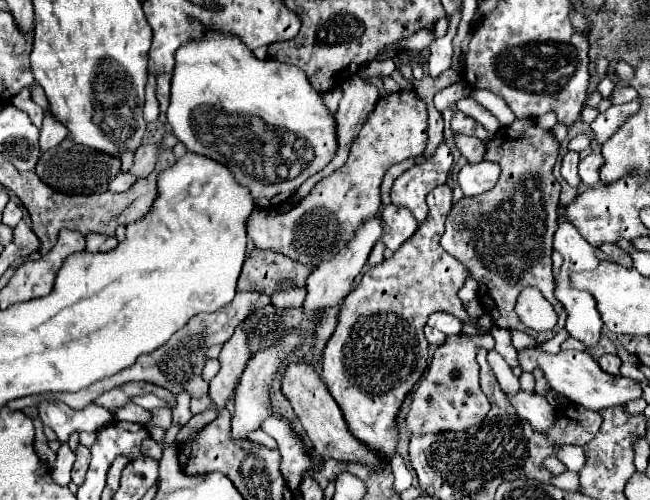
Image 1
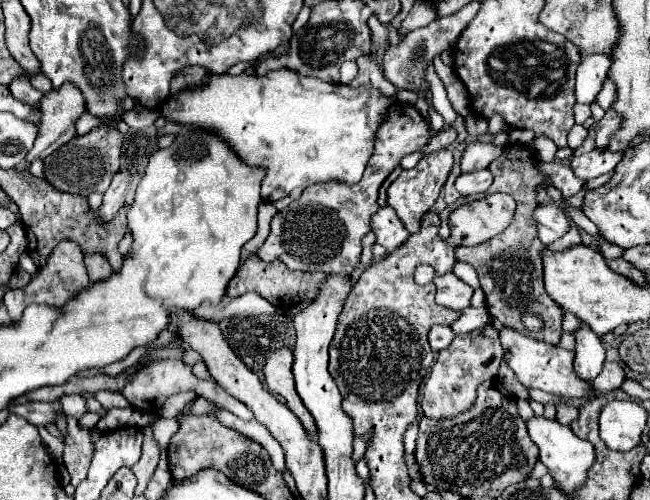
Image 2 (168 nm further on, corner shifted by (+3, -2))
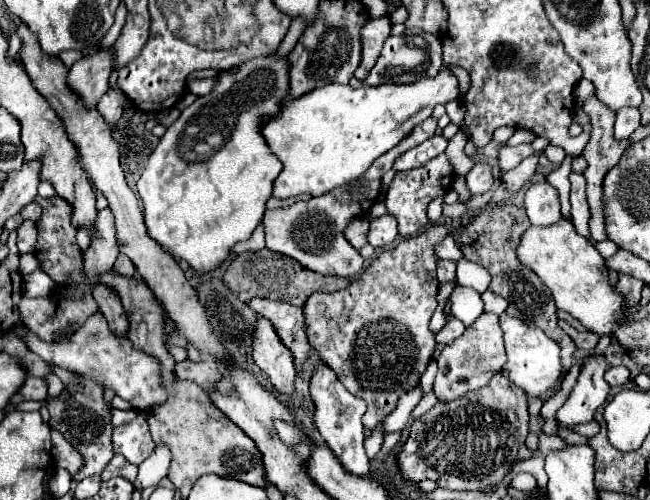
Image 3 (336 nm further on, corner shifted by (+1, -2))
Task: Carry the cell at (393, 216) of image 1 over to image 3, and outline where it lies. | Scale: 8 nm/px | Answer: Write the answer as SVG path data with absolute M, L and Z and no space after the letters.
M382 215L382 217L370 221L370 229L368 229L366 239L372 247L386 247L386 245L394 243L396 237L398 237L398 229L396 229L394 217Z

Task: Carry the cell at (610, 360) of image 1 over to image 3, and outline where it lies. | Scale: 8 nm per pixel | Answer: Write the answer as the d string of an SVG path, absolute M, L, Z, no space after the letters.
M610 367L608 371L606 371L606 381L610 383L610 385L624 385L626 381L630 379L630 373L628 373L628 369L626 367Z

